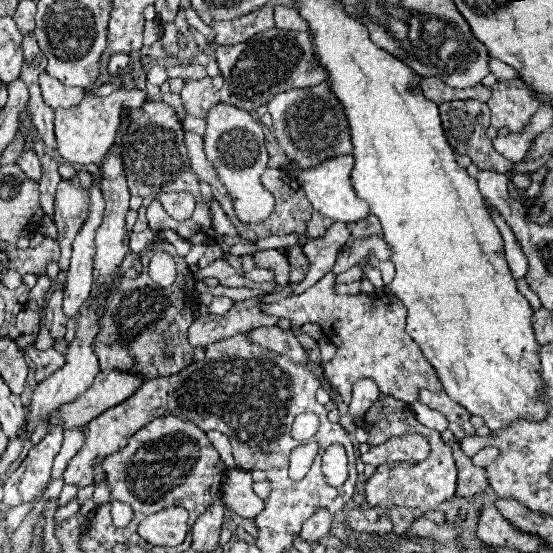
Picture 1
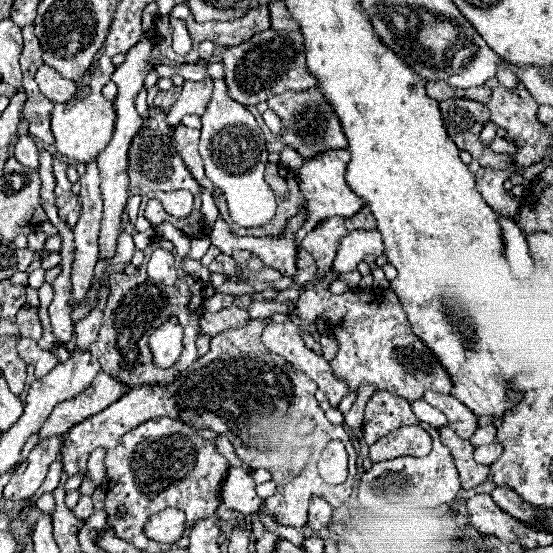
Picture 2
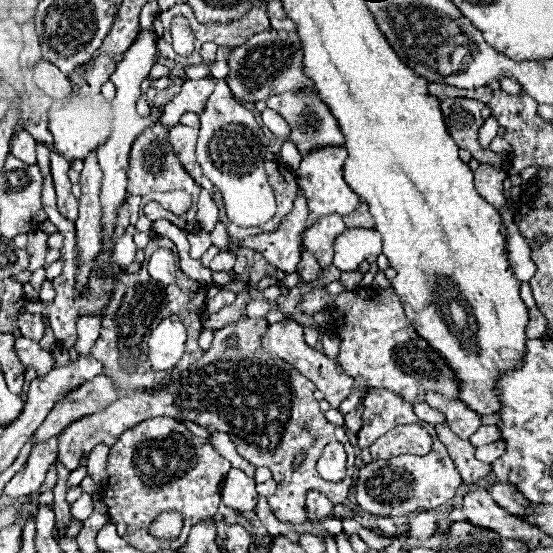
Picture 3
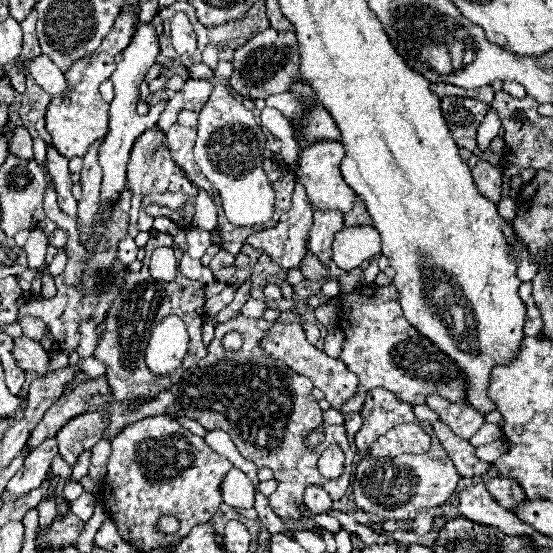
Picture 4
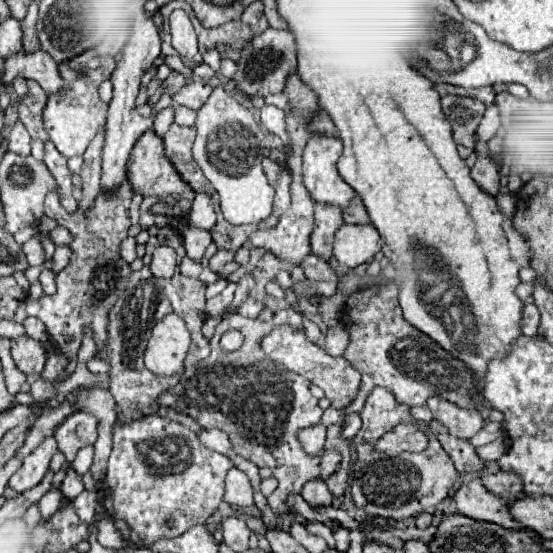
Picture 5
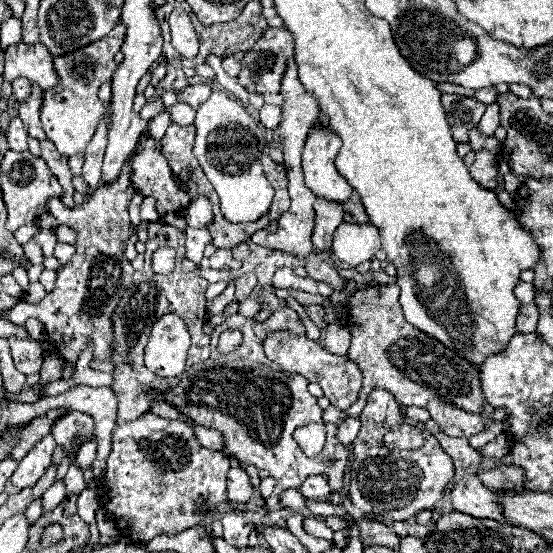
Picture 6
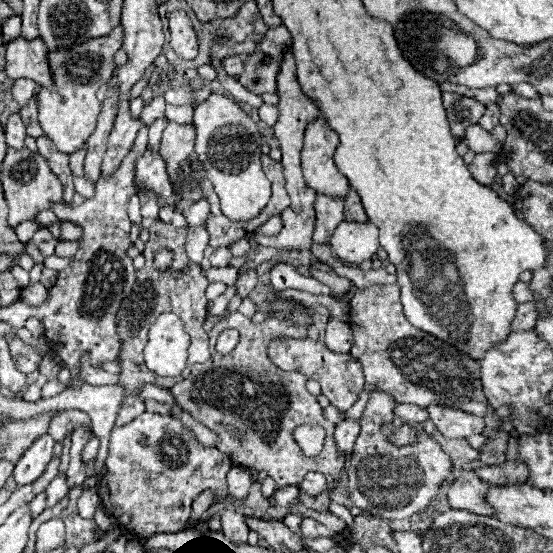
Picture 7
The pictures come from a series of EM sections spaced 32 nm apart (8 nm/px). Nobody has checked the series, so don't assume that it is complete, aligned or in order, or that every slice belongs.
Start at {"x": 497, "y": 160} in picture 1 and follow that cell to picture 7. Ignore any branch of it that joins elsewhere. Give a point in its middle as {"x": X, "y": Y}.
{"x": 462, "y": 111}

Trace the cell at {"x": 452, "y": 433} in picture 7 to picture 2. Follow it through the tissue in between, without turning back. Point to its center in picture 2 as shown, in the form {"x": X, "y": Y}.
{"x": 462, "y": 421}

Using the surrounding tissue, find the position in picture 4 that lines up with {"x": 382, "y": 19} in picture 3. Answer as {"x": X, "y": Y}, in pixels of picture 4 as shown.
{"x": 382, "y": 19}

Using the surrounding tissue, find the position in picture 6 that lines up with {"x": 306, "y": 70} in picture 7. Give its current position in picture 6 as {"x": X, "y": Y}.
{"x": 306, "y": 70}

